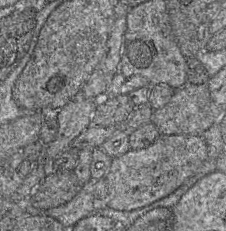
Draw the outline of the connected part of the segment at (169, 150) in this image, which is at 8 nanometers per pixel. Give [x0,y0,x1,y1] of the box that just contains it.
[102,135,207,212]

